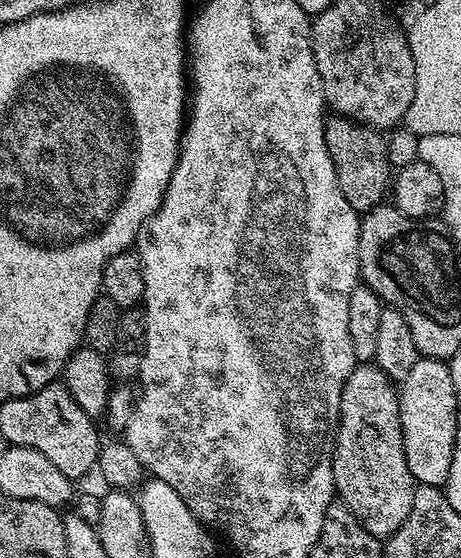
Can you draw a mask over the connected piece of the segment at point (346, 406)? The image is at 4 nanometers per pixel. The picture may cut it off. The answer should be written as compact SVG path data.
M376 364L354 366L339 404L337 433L333 443L333 488L336 497L346 506L372 535L386 539L395 533L412 510L416 485L407 468L403 448L403 428L399 420L398 387Z

